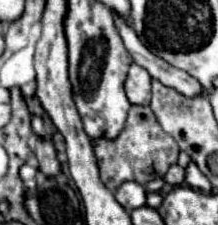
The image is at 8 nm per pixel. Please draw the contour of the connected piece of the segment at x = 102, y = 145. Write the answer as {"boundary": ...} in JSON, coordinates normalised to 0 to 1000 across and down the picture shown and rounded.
{"boundary":[[[642,467],[596,476],[578,556],[532,618],[477,618],[477,609],[431,618],[431,689],[450,707],[468,813],[505,849],[532,849],[532,831],[560,822],[569,804],[624,804],[661,822],[670,804],[752,787],[771,742],[807,724],[817,671],[826,662],[807,627],[725,556],[725,529],[706,520],[697,484]]]}

